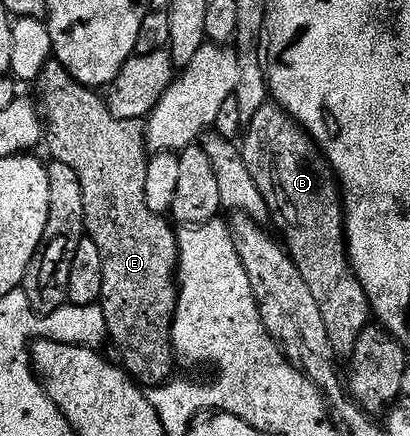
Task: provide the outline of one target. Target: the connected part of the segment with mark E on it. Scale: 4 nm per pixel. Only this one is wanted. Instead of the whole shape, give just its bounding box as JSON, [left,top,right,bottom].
[38,60,180,387]

